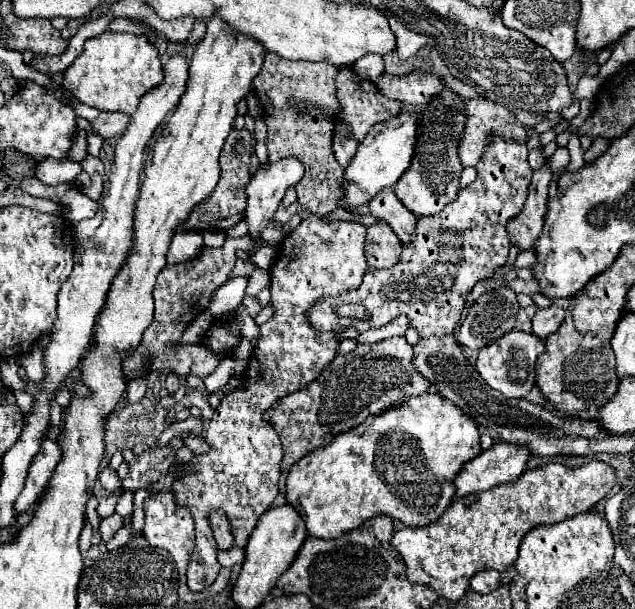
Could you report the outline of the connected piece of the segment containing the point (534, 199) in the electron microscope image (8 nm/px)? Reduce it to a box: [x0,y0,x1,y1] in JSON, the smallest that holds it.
[509,160,553,250]

